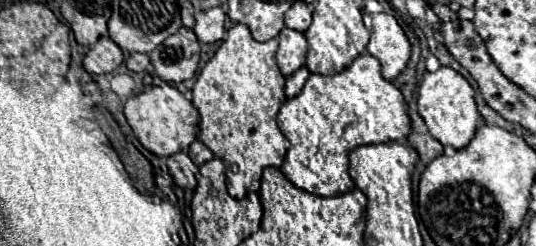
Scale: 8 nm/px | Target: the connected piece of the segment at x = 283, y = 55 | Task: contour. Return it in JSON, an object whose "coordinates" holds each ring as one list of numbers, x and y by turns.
{"coordinates":[[284,28,280,32,280,48,278,48,278,68,284,76,292,76,296,70,300,70,306,62,306,52,308,52,308,44,302,32]]}

